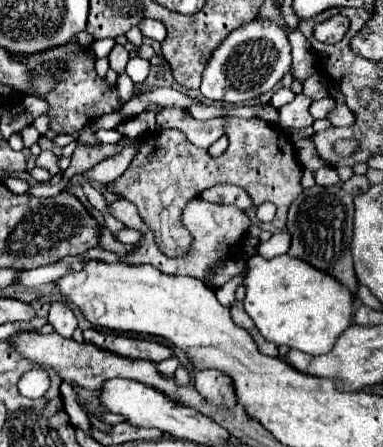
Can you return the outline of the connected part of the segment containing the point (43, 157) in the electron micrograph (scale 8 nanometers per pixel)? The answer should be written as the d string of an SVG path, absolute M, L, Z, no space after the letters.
M42 150L40 156L36 158L36 166L46 168L50 174L58 174L58 156L50 150Z

